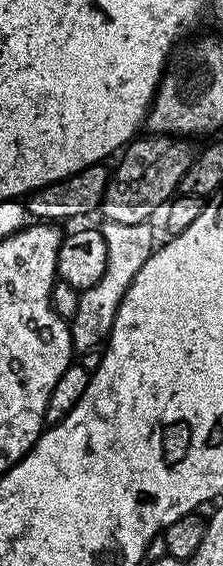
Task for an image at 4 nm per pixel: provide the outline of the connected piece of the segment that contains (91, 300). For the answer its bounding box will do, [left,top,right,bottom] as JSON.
[70,222,152,353]

